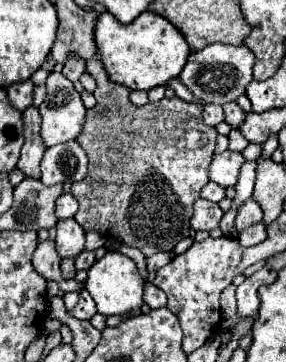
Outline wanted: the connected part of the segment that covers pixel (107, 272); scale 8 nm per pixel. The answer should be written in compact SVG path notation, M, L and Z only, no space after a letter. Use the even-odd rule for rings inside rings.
M106 252L100 260L96 260L96 264L88 270L88 280L86 280L86 290L90 292L90 296L96 302L96 308L100 314L104 316L112 316L112 314L124 314L132 308L140 308L142 306L142 294L144 294L144 282L138 274L136 264L120 254L120 252Z

